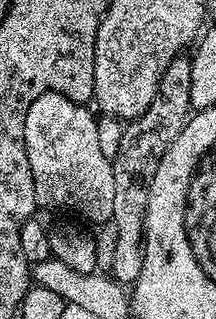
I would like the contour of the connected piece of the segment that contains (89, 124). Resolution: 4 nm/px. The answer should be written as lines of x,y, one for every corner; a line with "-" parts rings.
62,93
39,95
27,111
23,127
27,163
31,167
38,206
70,209
89,221
109,223
115,211
113,163
99,148
97,117
87,106

